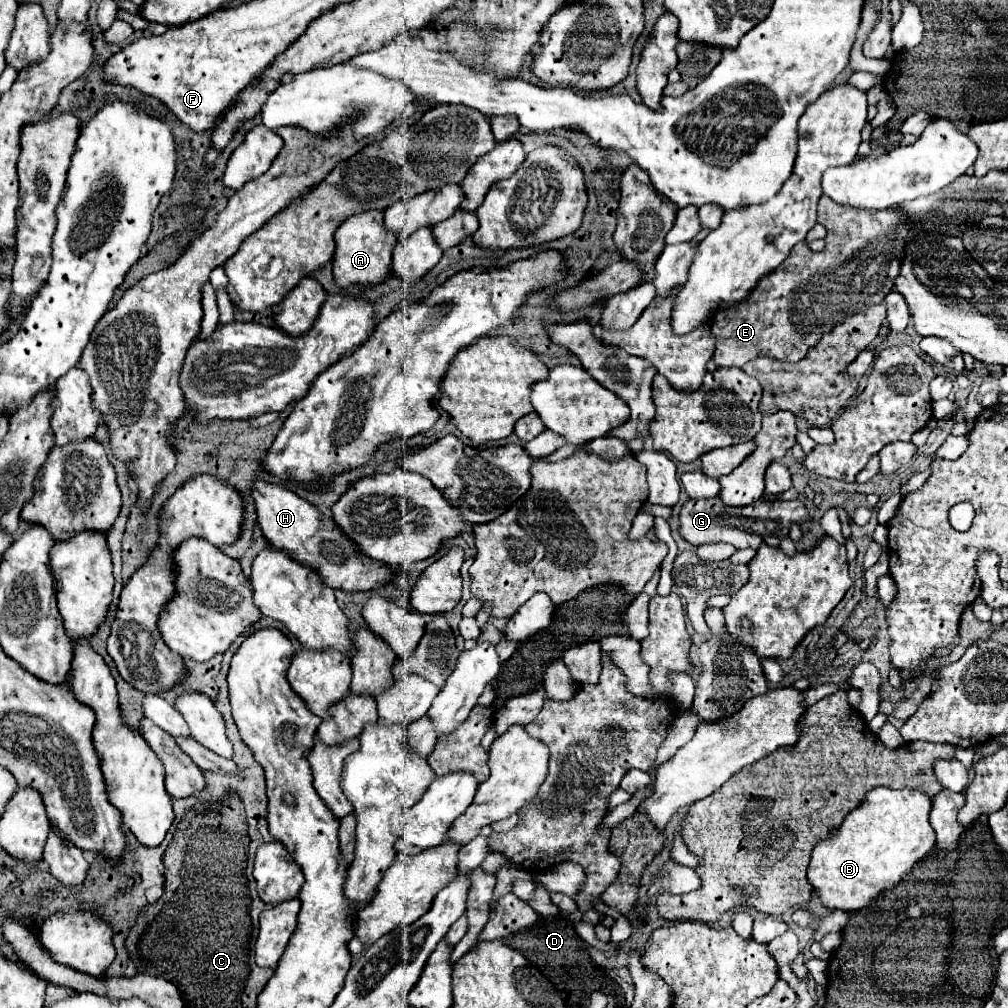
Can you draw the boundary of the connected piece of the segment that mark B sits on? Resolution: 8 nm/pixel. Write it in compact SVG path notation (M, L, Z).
M875 787L865 799L843 819L843 823L831 829L827 839L821 839L811 851L811 861L807 867L807 879L819 893L819 901L829 909L853 911L867 907L879 893L897 885L909 869L923 859L935 845L935 831L929 825L931 799L915 789L889 789Z

